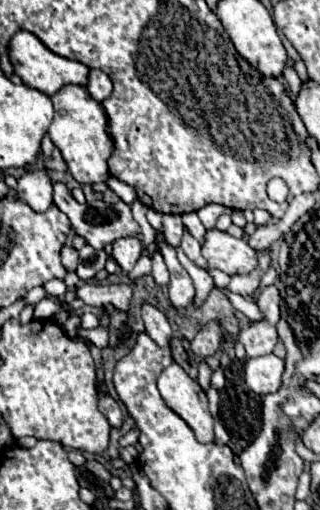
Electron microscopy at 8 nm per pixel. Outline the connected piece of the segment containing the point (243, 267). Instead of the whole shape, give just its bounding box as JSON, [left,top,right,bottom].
[201,230,257,276]

